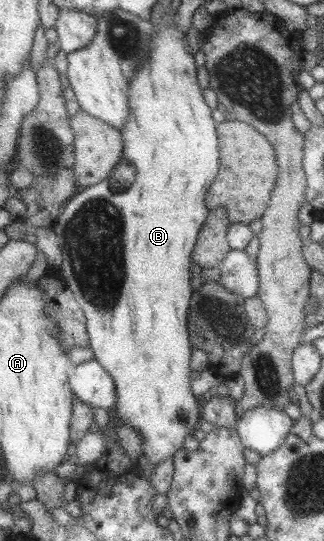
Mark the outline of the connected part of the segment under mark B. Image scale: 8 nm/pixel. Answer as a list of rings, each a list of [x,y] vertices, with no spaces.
[[[174,18],[170,21],[160,21],[154,27],[154,37],[152,37],[152,47],[148,51],[148,57],[136,67],[136,71],[130,77],[128,83],[128,93],[126,93],[127,115],[120,134],[123,140],[121,160],[108,173],[108,176],[93,184],[92,186],[77,189],[76,193],[61,207],[60,214],[52,224],[52,229],[56,233],[58,246],[63,254],[63,262],[60,262],[58,270],[62,272],[64,284],[67,292],[72,294],[75,302],[82,310],[85,317],[87,336],[89,337],[89,347],[93,353],[93,359],[100,363],[100,366],[108,372],[114,382],[116,392],[116,402],[111,417],[119,425],[131,426],[139,430],[143,437],[142,456],[153,465],[170,460],[180,449],[183,449],[183,442],[187,436],[192,435],[192,431],[198,428],[200,422],[200,404],[202,400],[191,394],[189,359],[191,356],[190,340],[188,340],[188,330],[186,330],[186,315],[188,314],[188,304],[192,288],[189,283],[188,268],[190,268],[190,253],[194,248],[198,232],[204,219],[209,213],[209,208],[205,205],[205,196],[218,172],[218,138],[215,131],[217,122],[212,119],[211,109],[205,104],[202,90],[198,87],[196,80],[196,66],[194,57],[186,47],[184,41],[184,31],[176,29]]]

